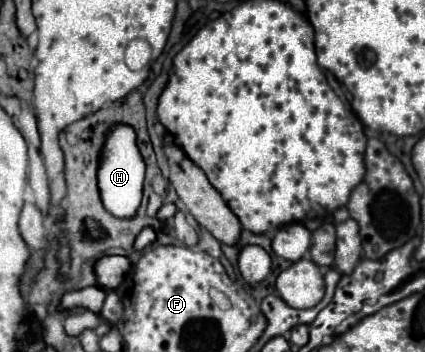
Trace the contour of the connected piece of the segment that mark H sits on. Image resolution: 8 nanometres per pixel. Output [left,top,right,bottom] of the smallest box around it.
[99,125,145,217]

